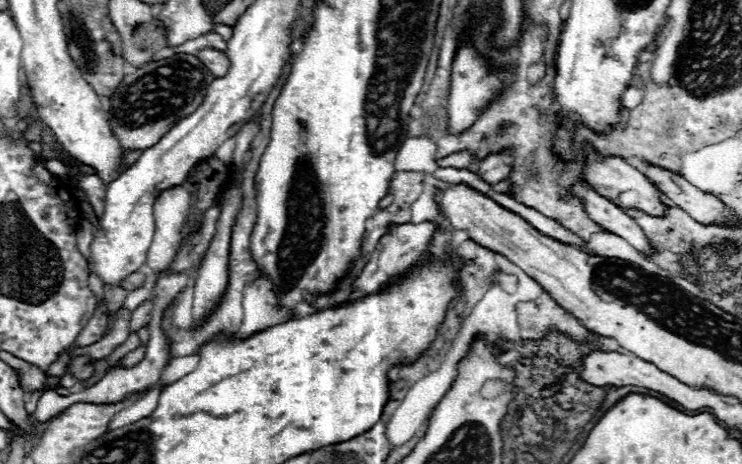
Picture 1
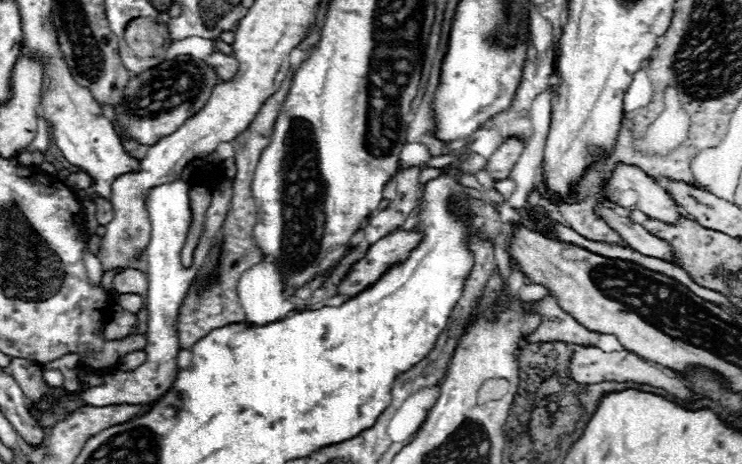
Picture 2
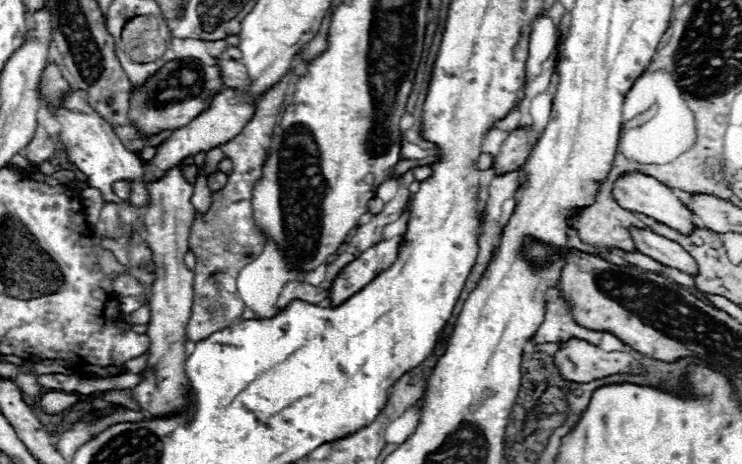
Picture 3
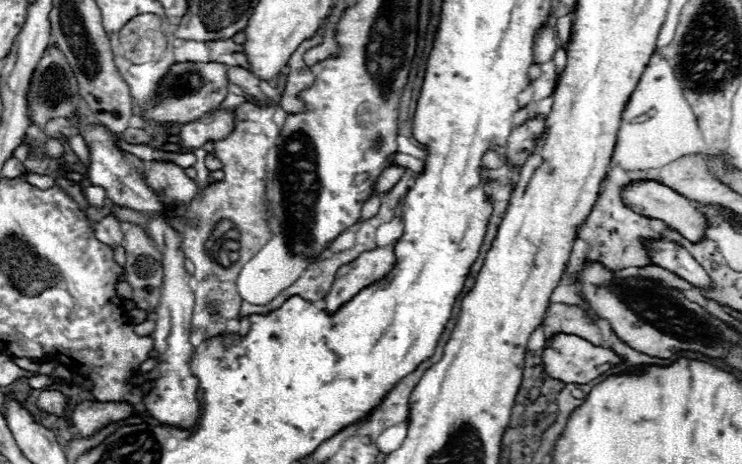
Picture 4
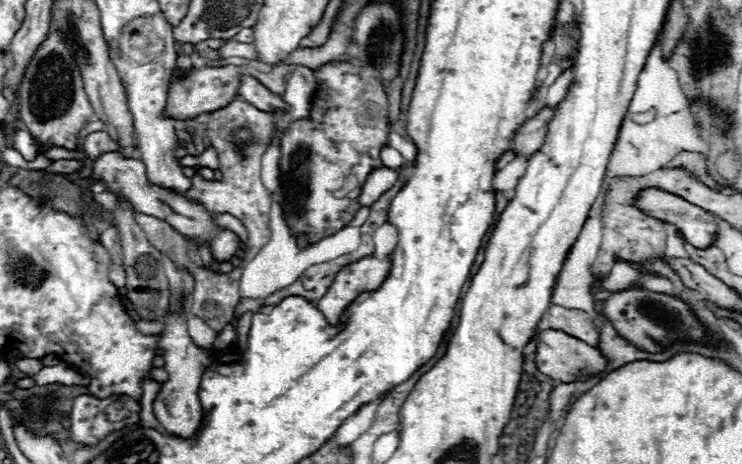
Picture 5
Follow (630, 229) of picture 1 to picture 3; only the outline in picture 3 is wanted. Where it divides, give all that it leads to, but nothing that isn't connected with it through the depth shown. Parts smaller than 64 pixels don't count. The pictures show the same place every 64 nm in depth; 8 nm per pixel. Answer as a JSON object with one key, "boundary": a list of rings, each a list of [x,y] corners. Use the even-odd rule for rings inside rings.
{"boundary":[[[638,228],[632,230],[632,240],[642,254],[650,256],[652,260],[660,262],[662,266],[676,268],[690,276],[698,274],[698,266],[696,266],[694,258],[680,244],[676,244],[664,236],[658,236],[650,230],[638,230]]]}

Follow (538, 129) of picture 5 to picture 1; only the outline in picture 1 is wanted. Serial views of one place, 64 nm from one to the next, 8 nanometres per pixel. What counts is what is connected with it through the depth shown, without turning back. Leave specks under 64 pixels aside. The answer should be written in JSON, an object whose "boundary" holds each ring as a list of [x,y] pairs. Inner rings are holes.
{"boundary":[[[502,150],[498,154],[490,154],[488,158],[484,158],[476,174],[488,184],[498,184],[510,174],[512,164],[514,164],[514,150]]]}

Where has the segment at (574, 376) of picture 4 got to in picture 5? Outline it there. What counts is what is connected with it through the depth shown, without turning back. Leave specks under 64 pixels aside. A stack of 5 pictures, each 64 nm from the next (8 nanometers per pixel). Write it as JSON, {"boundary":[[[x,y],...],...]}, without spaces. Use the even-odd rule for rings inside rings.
{"boundary":[[[544,330],[536,346],[536,368],[552,380],[572,382],[580,374],[600,372],[606,358],[592,346],[560,330]]]}

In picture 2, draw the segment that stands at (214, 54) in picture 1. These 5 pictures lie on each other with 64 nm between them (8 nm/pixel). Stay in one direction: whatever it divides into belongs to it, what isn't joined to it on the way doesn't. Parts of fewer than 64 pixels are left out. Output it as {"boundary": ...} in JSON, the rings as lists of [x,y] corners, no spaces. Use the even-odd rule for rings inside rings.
{"boundary":[[[214,52],[214,54],[210,54],[208,64],[216,70],[218,78],[224,80],[224,82],[232,80],[234,74],[238,72],[238,60],[232,58],[232,56],[226,56],[226,54],[222,54],[222,52]]]}

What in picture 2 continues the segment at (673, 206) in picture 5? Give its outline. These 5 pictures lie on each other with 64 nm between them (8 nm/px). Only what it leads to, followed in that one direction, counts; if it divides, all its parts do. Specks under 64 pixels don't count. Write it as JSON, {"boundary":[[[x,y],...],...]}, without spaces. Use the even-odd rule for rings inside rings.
{"boundary":[[[620,164],[606,186],[606,194],[612,204],[626,210],[640,210],[660,222],[676,224],[684,214],[674,198],[670,198],[670,194],[658,186],[652,176],[636,166]]]}

